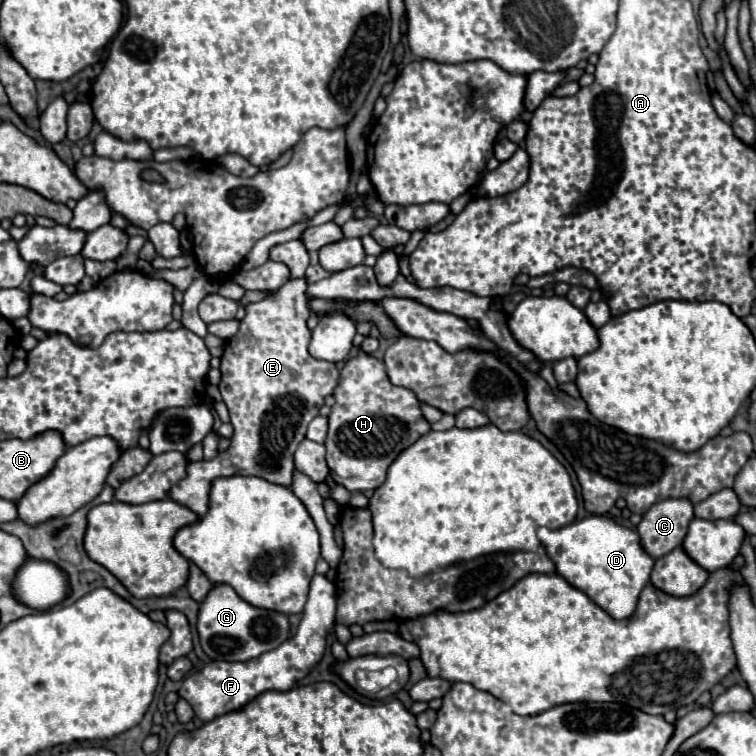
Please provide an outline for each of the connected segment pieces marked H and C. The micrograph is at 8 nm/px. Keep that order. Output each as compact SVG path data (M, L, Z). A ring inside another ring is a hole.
M365 352L345 362L333 396L337 402L329 414L329 434L325 440L327 466L331 478L349 492L365 492L381 486L389 464L399 452L431 430L415 394L391 384L383 360Z
M683 498L657 502L655 506L651 506L651 510L647 510L647 514L643 514L643 520L637 524L643 550L653 558L669 554L673 548L681 546L691 520L691 502Z

